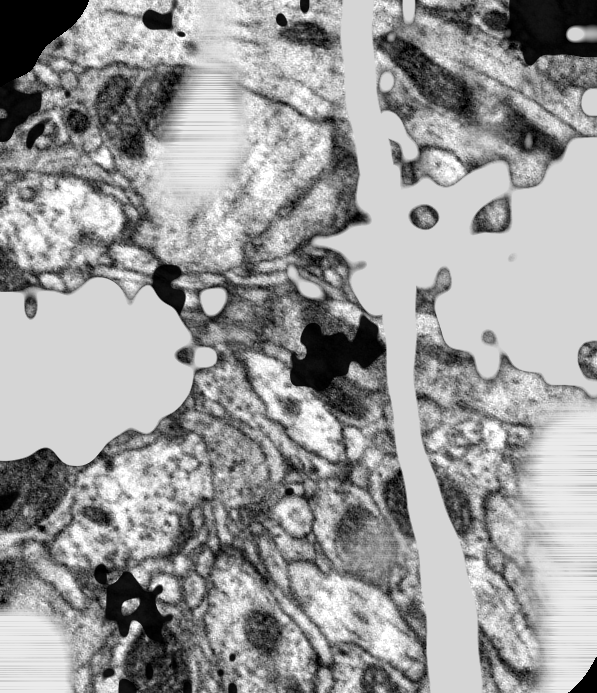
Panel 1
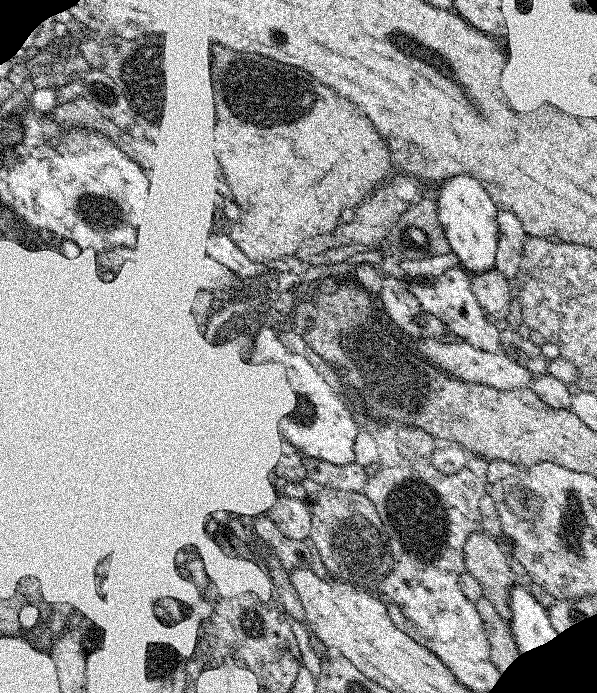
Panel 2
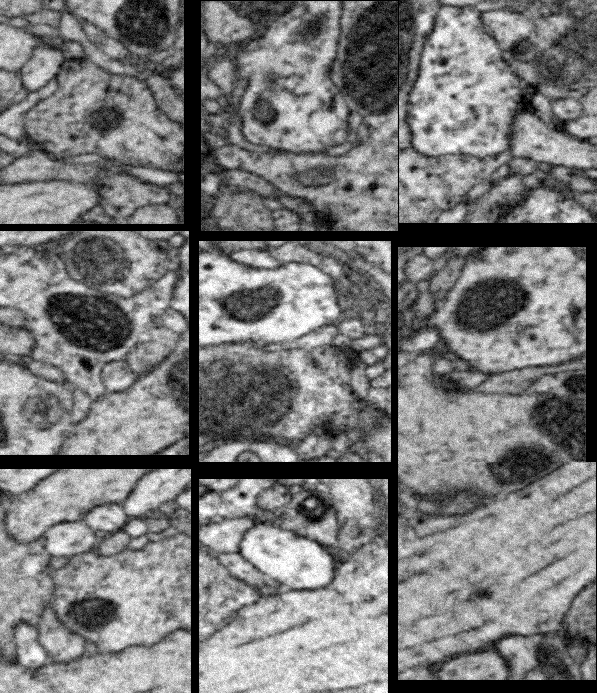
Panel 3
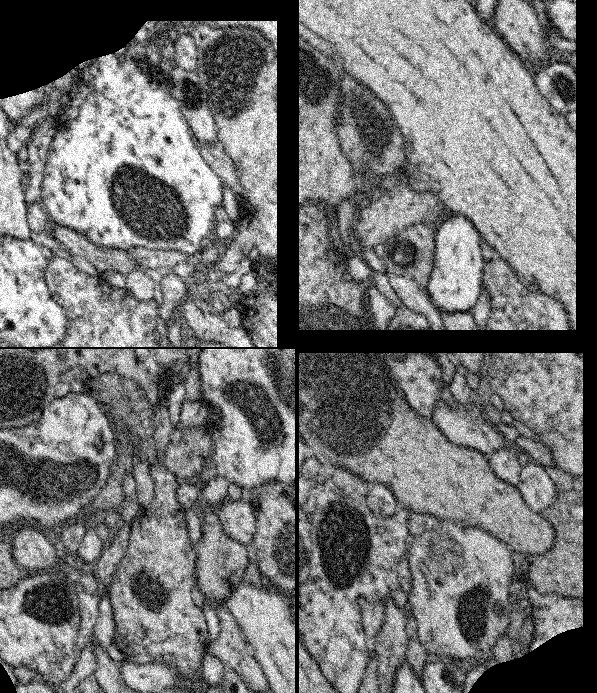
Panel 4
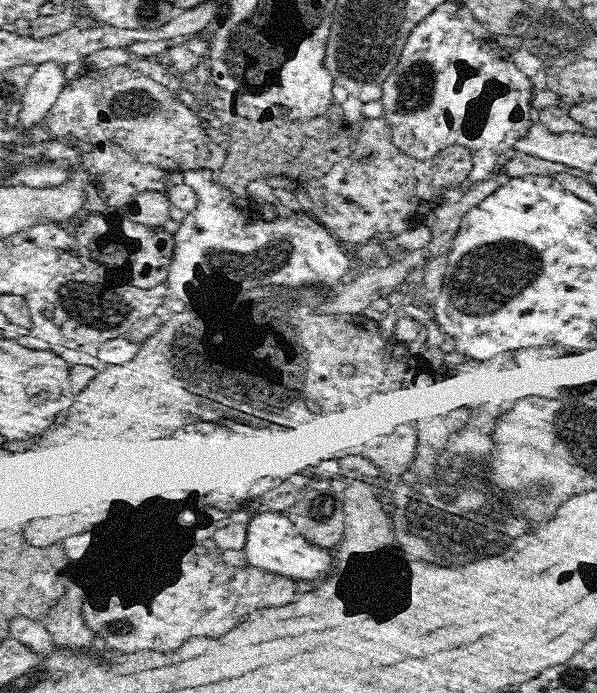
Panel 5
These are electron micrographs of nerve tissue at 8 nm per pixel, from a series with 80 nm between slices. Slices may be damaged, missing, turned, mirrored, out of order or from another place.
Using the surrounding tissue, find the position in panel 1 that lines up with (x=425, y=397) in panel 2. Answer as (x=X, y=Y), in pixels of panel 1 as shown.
(x=428, y=378)

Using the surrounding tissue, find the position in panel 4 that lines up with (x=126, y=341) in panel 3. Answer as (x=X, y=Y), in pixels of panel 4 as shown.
(x=347, y=501)

